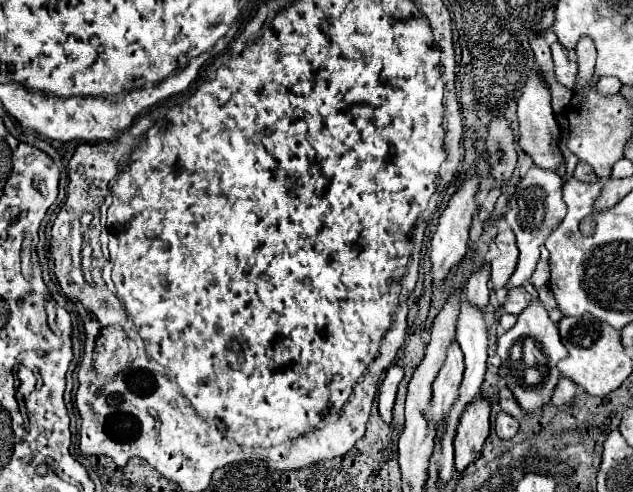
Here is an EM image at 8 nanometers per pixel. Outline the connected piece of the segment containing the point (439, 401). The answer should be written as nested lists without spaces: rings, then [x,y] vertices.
[[[454,341],[448,347],[448,357],[444,361],[444,367],[434,381],[430,421],[436,427],[444,423],[444,419],[448,417],[448,411],[452,409],[454,401],[458,399],[458,387],[460,387],[462,375],[464,375],[464,355],[460,351],[460,345]]]

